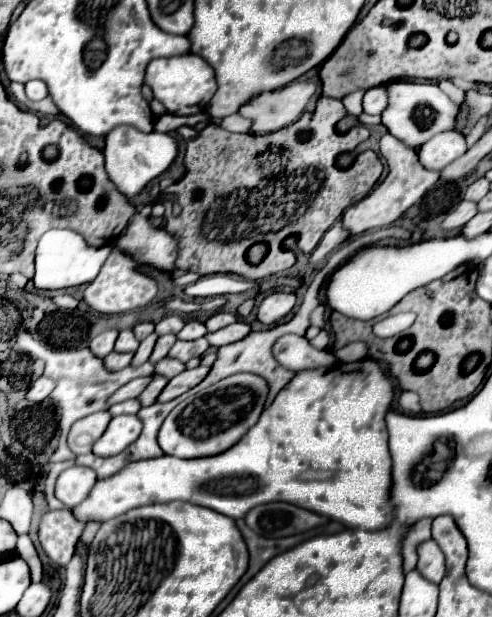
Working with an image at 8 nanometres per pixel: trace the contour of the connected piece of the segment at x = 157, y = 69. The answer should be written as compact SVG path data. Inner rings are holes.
M187 54L187 56L179 56L179 58L155 58L155 60L151 60L147 64L143 82L153 90L153 96L161 104L165 104L165 108L171 114L177 114L177 116L189 116L189 114L203 112L217 90L215 72L213 70L209 72L209 64L195 54Z

